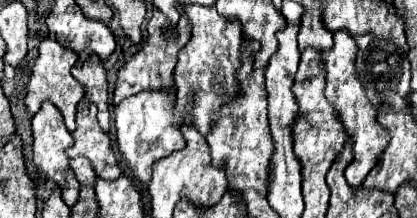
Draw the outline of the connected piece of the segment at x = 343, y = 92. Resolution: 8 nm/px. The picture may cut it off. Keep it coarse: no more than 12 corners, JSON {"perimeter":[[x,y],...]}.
{"perimeter":[[354,39],[322,53],[324,97],[352,141],[346,179],[358,191],[388,133],[356,77]]}

